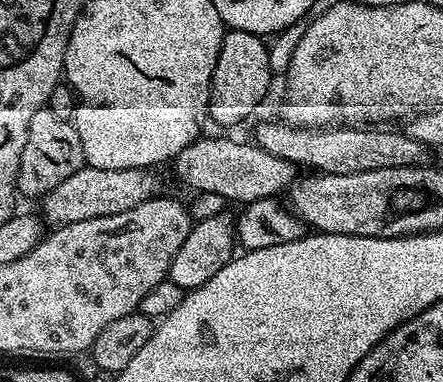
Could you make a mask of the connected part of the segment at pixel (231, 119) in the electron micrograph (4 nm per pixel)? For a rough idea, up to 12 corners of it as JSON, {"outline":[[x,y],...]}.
{"outline":[[226,31],[208,119],[243,123],[268,94],[262,37]]}

